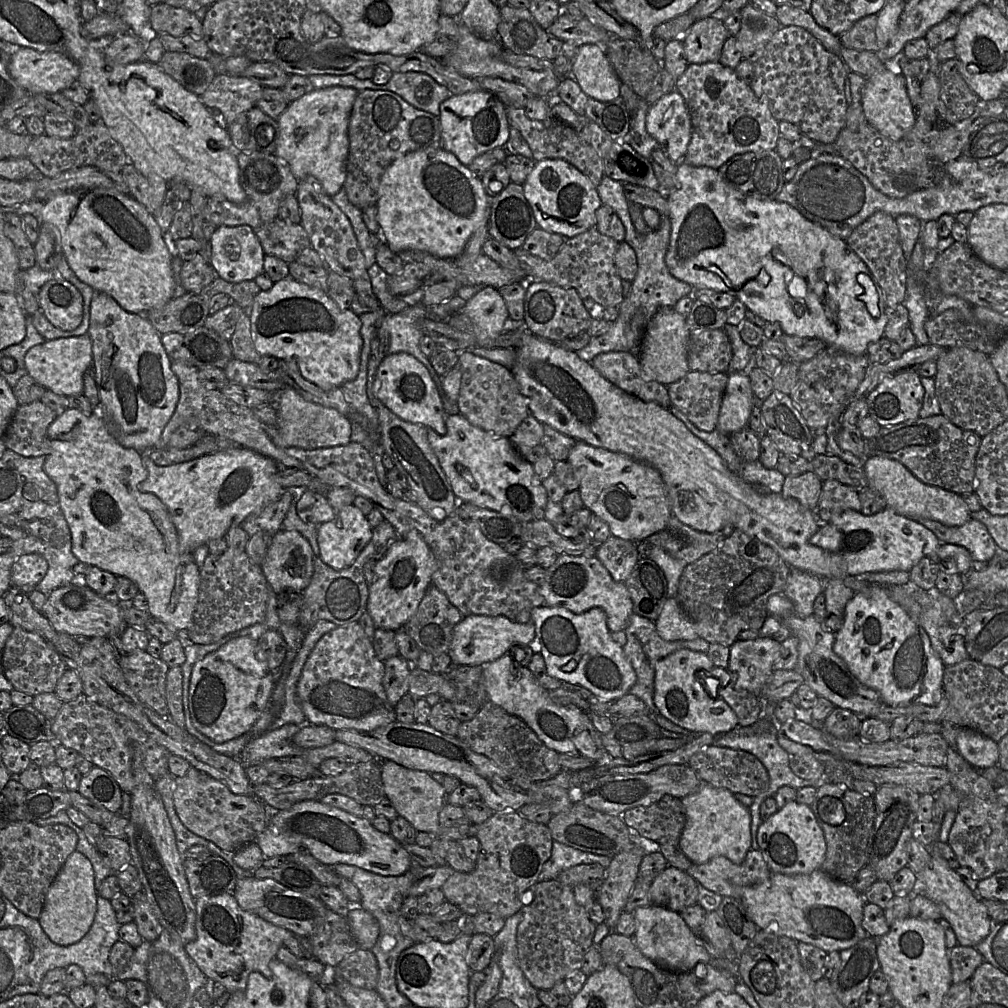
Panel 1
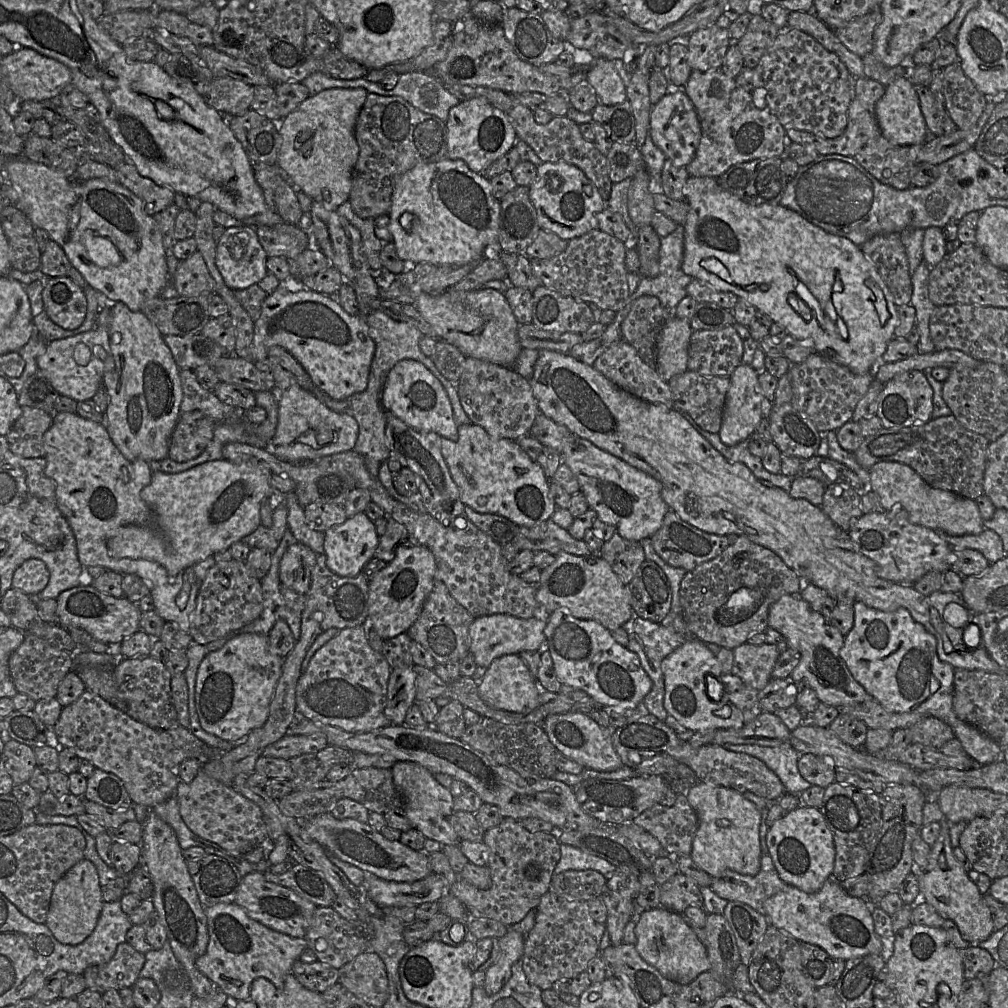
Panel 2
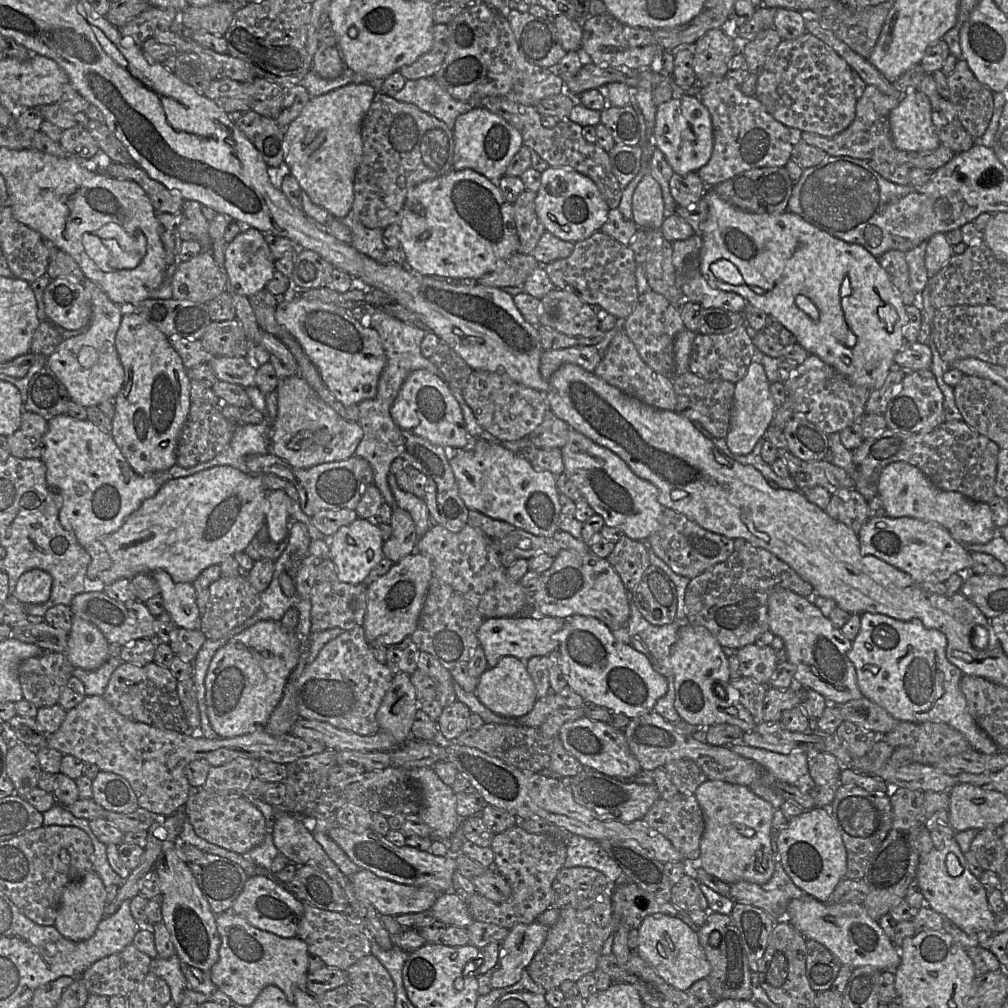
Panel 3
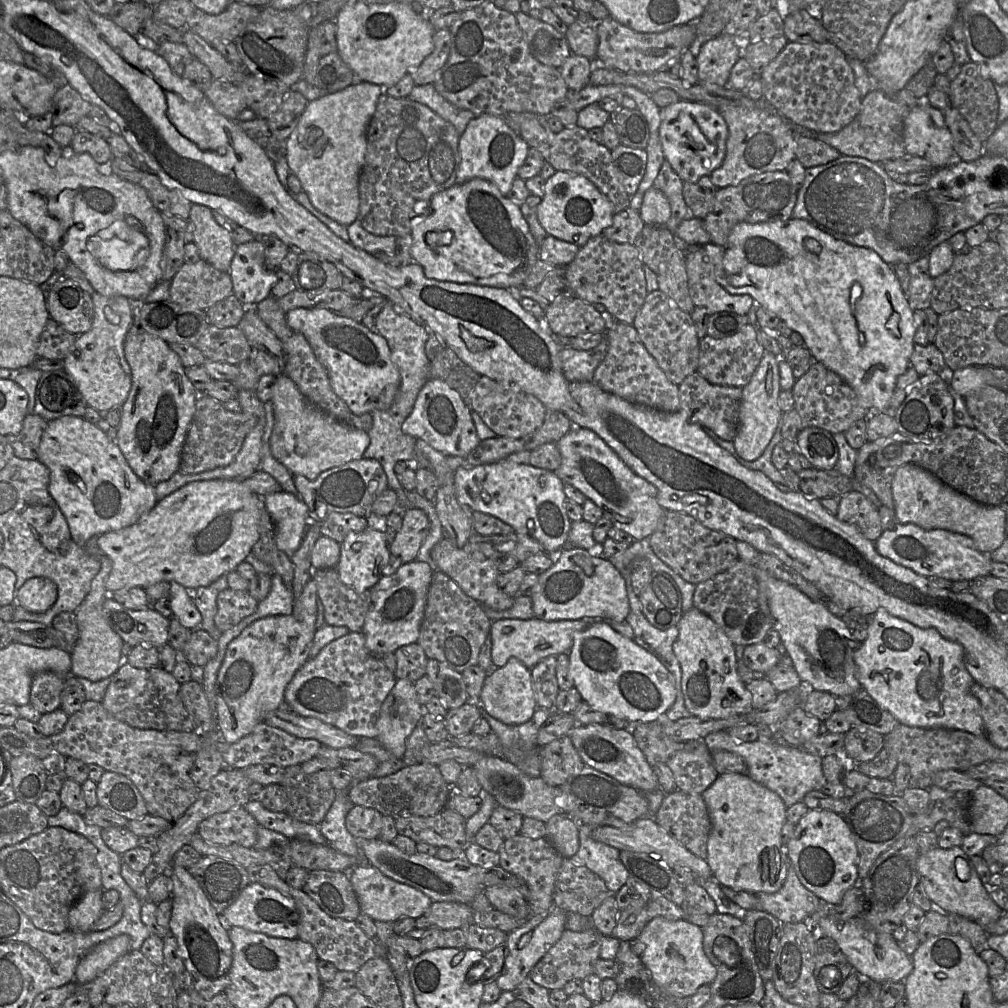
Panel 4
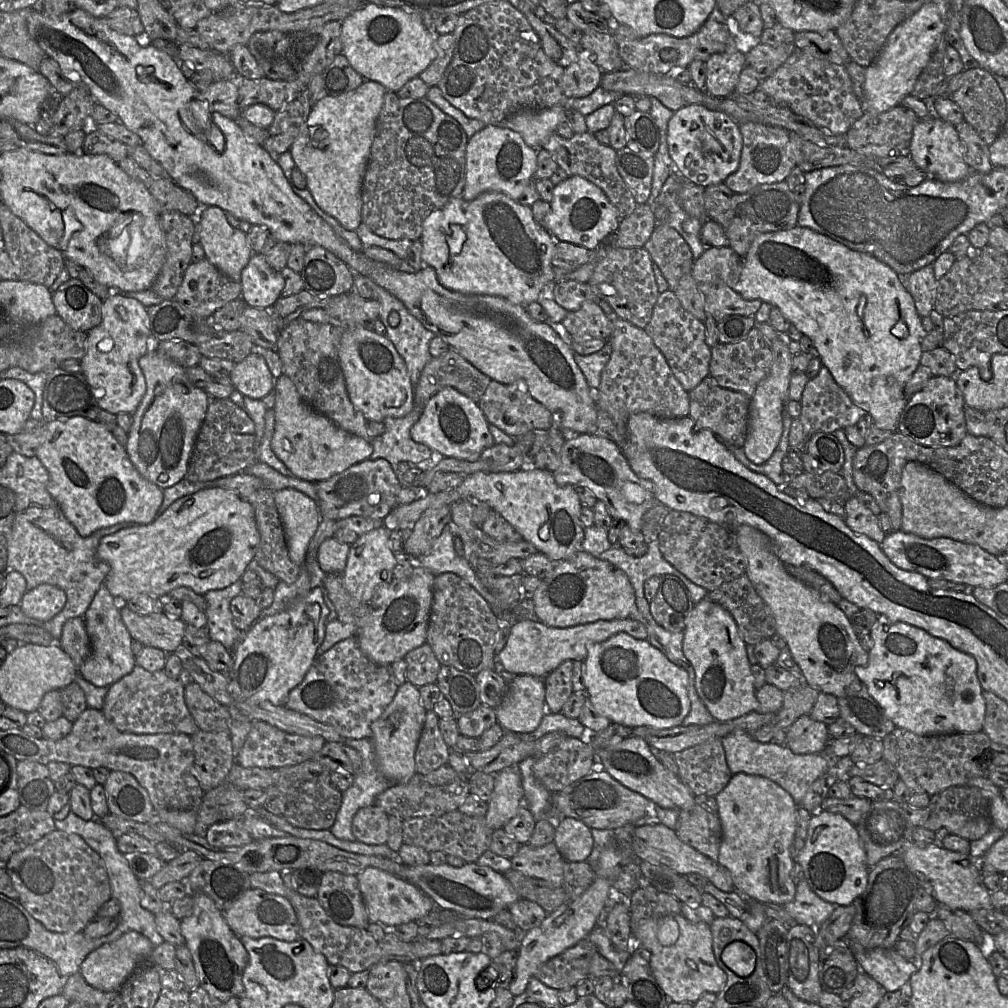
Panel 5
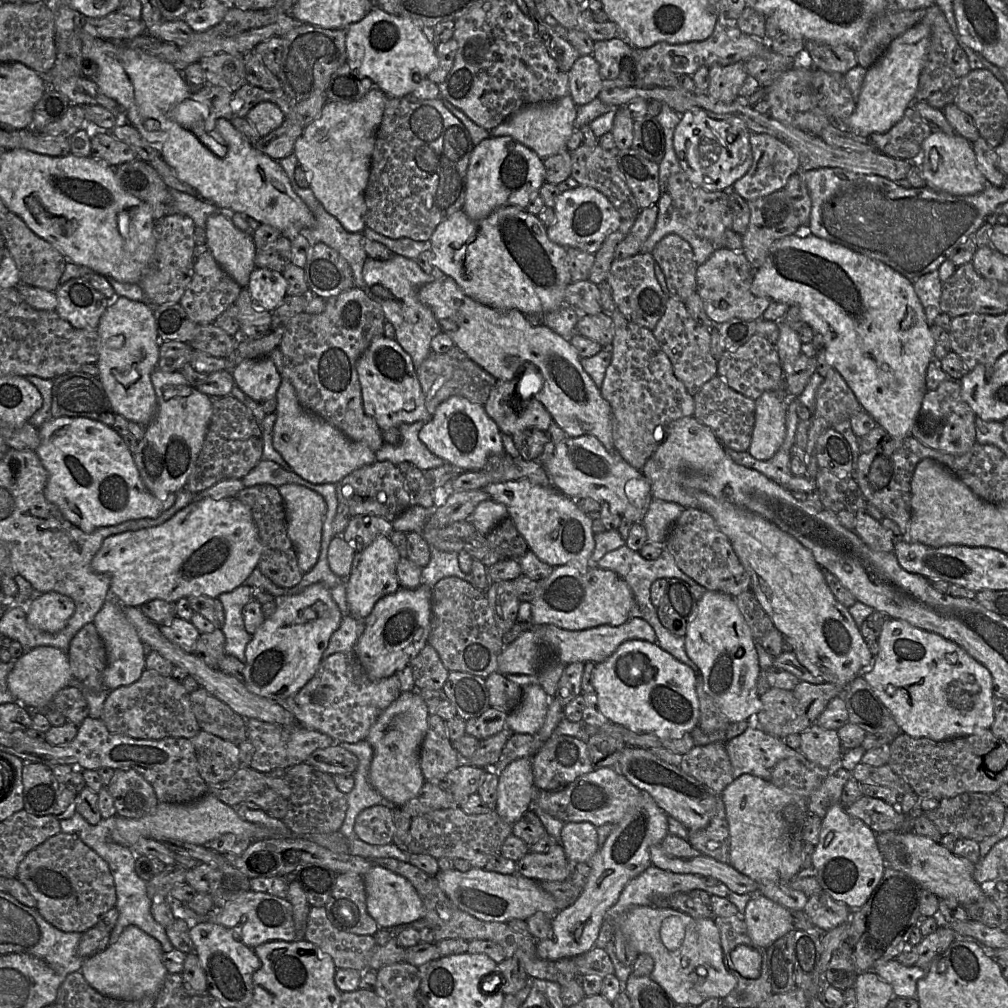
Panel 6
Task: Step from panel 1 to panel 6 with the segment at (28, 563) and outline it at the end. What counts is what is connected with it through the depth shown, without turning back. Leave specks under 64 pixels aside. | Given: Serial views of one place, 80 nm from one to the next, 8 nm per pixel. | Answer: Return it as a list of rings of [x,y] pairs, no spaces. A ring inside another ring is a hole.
[[[55,591],[39,593],[29,604],[21,606],[30,625],[49,633],[63,630],[75,612],[72,598]]]

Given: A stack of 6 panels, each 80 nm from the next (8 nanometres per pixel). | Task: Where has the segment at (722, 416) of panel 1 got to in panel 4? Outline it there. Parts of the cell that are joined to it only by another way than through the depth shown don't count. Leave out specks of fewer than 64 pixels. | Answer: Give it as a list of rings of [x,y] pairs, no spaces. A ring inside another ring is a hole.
[[[766,352],[750,382],[742,388],[738,432],[733,445],[737,454],[744,460],[758,459],[764,453],[779,426],[783,414],[778,405],[778,396],[782,390],[779,374],[780,357]]]

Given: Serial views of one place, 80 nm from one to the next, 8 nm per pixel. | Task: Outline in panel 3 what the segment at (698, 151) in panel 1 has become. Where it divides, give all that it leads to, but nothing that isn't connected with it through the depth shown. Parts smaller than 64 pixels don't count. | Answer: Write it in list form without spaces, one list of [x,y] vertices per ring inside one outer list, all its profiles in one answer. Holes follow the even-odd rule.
[[[727,77],[699,84],[698,99],[708,109],[713,126],[713,150],[709,161],[696,173],[709,188],[755,168],[785,167],[791,159],[792,133],[756,98],[743,94]]]

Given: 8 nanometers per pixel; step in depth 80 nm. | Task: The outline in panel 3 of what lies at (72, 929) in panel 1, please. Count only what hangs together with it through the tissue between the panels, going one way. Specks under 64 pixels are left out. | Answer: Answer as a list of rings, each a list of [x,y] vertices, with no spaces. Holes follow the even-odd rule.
[[[93,870],[66,886],[54,927],[70,941],[88,940],[104,918],[106,905],[105,886]]]

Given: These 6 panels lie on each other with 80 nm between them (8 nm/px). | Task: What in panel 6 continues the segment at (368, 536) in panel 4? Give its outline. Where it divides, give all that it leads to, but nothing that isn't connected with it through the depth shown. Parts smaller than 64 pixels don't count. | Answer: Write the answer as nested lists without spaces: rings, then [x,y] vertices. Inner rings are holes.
[[[378,536],[369,546],[357,551],[352,563],[351,571],[346,578],[346,594],[350,607],[350,614],[354,618],[367,618],[376,603],[383,597],[401,588],[397,577],[397,565],[401,555],[390,538]]]

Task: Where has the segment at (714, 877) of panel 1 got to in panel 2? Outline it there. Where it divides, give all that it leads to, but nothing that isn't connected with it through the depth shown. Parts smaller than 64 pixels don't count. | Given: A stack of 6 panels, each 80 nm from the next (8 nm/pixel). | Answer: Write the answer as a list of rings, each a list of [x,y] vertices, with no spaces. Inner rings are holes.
[[[761,855],[761,869],[754,876],[742,875],[733,871],[726,871],[721,877],[713,877],[711,890],[727,901],[739,901],[751,906],[764,914],[764,902],[771,896],[785,889],[787,884],[779,877],[773,860],[769,855]]]

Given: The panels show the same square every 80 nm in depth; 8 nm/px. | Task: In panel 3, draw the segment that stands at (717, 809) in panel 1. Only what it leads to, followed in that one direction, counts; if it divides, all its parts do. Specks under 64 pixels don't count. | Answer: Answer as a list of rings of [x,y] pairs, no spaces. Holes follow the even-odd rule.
[[[707,780],[702,783],[694,795],[703,811],[705,821],[698,866],[727,884],[740,881],[755,884],[767,883],[771,879],[776,861],[778,861],[775,833],[772,827],[775,808],[772,804],[754,794],[749,787],[718,780]]]

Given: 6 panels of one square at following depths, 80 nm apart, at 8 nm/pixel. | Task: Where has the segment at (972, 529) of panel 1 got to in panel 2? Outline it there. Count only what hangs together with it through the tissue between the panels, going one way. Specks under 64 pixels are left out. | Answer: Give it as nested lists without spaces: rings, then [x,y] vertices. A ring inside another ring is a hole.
[[[984,529],[978,535],[952,536],[944,532],[937,532],[954,549],[973,549],[983,554],[990,564],[1006,557],[1000,536],[989,529]]]

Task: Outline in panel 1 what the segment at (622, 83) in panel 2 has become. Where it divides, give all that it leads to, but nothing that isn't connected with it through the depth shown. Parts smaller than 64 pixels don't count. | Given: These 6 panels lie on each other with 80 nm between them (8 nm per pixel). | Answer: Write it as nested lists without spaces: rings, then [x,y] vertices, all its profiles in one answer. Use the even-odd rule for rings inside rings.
[[[585,44],[576,49],[571,77],[589,98],[609,102],[620,97],[622,83],[600,45]]]

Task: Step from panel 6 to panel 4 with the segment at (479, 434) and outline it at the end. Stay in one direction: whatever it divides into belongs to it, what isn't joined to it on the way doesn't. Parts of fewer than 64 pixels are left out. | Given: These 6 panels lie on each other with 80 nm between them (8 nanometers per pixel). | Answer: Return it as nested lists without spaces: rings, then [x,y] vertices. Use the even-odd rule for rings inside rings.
[[[428,379],[420,389],[413,409],[402,424],[403,433],[423,440],[446,456],[466,456],[480,443],[471,413],[459,393],[444,381]]]

